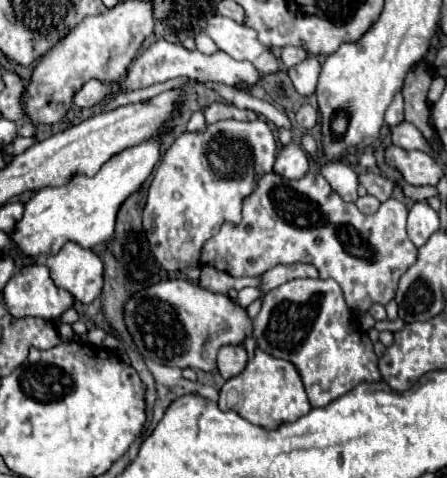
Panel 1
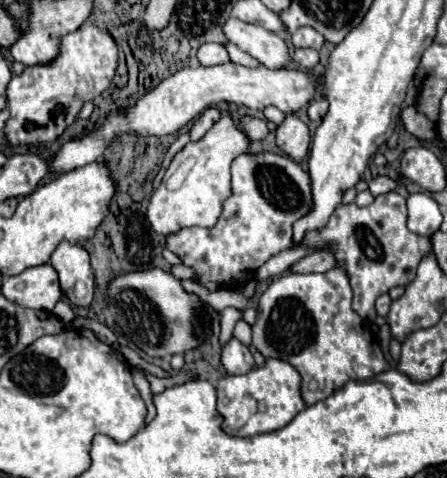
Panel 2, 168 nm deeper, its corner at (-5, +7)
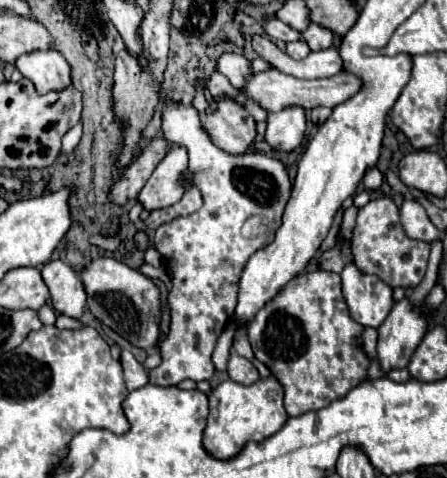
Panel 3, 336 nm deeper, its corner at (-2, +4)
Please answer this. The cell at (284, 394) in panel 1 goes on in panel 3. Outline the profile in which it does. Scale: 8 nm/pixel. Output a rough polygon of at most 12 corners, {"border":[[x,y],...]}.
{"border":[[273,376],[209,394],[203,448],[217,460],[289,416]]}

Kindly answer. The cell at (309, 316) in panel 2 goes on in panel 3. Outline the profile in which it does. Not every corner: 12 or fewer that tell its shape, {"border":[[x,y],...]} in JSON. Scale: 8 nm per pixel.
{"border":[[293,278],[247,328],[289,416],[367,378],[341,278]]}

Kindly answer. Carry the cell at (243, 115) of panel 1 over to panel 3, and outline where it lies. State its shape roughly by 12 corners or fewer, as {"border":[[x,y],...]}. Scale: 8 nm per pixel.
{"border":[[175,146],[137,200],[159,210],[187,190],[187,152]]}

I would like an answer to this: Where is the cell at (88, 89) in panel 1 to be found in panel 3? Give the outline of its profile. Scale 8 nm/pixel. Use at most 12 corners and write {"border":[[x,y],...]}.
{"border":[[75,124],[61,140],[61,154],[71,154],[81,140],[81,124]]}

